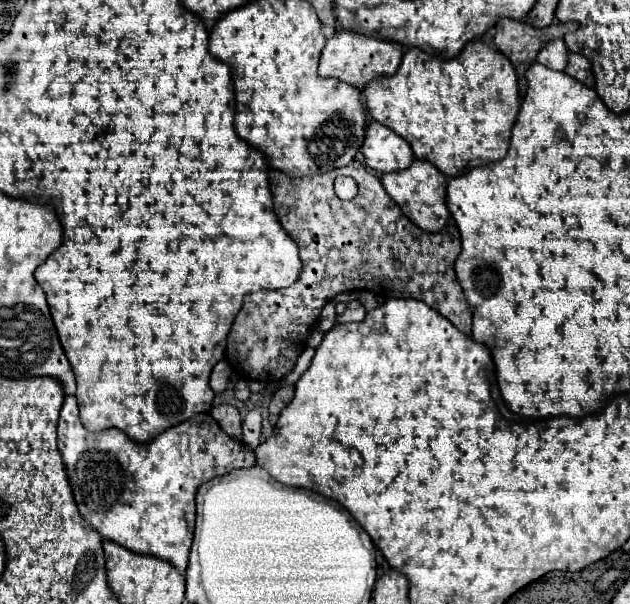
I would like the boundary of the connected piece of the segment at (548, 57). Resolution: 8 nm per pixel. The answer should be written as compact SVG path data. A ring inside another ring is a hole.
M553 40L551 44L547 44L547 48L543 48L543 52L539 52L537 62L553 68L553 70L565 70L567 66L567 46L563 40Z

